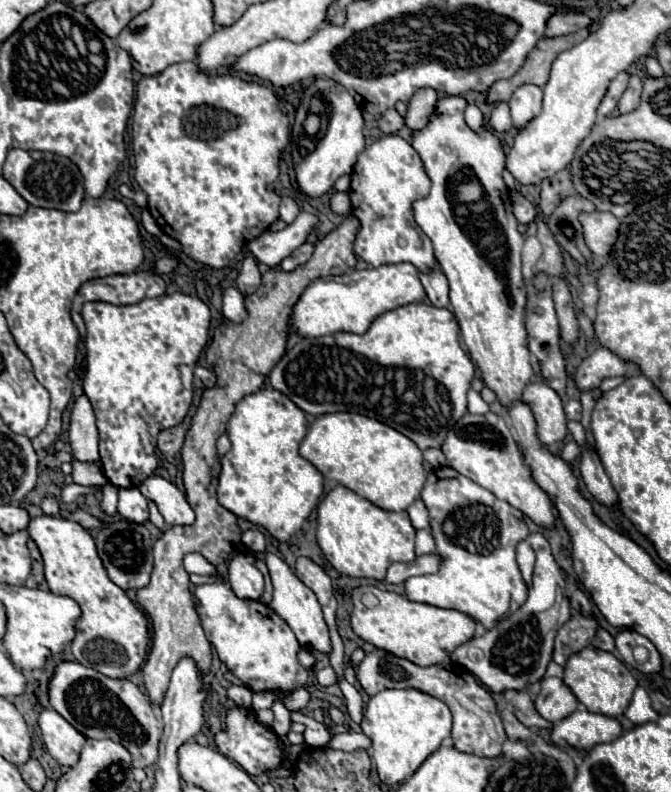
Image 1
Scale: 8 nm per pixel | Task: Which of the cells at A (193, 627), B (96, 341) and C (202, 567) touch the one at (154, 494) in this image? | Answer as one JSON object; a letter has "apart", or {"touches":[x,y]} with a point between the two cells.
{"A":{"touches":[194,514]},"B":{"touches":[146,479]},"C":"apart"}

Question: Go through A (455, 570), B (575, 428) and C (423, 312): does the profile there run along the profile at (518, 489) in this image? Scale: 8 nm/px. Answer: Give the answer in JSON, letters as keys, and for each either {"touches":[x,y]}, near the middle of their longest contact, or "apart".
{"A":{"touches":[485,488]},"B":"apart","C":{"touches":[450,429]}}

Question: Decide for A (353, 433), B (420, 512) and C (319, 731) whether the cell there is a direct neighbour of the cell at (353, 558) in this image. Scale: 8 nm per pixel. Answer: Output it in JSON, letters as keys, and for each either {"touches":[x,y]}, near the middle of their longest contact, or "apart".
{"A":{"touches":[368,499]},"B":{"touches":[410,520]},"C":"apart"}

